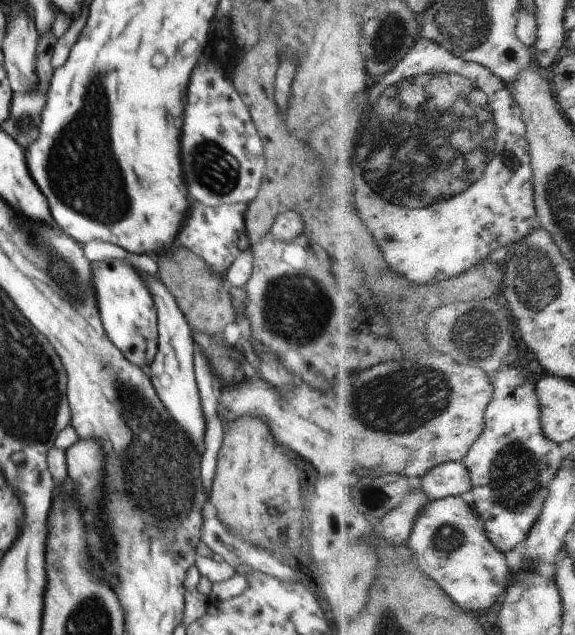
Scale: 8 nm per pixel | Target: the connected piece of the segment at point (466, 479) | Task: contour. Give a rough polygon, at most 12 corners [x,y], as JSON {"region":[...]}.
{"region":[[462,462],[427,473],[419,486],[430,499],[460,497],[473,490]]}

